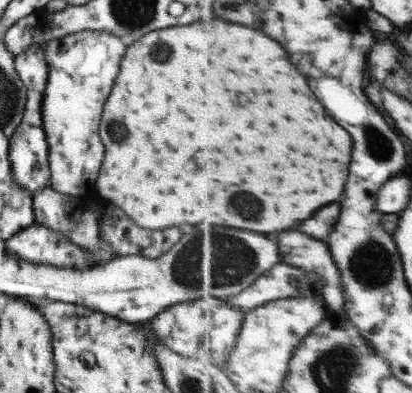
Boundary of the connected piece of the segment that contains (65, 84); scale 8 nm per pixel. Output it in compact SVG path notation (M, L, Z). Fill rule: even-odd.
M83 30L47 41L47 83L42 101L42 126L49 144L49 185L65 195L79 195L85 183L95 185L103 161L99 139L101 111L125 56L123 40L111 32Z

